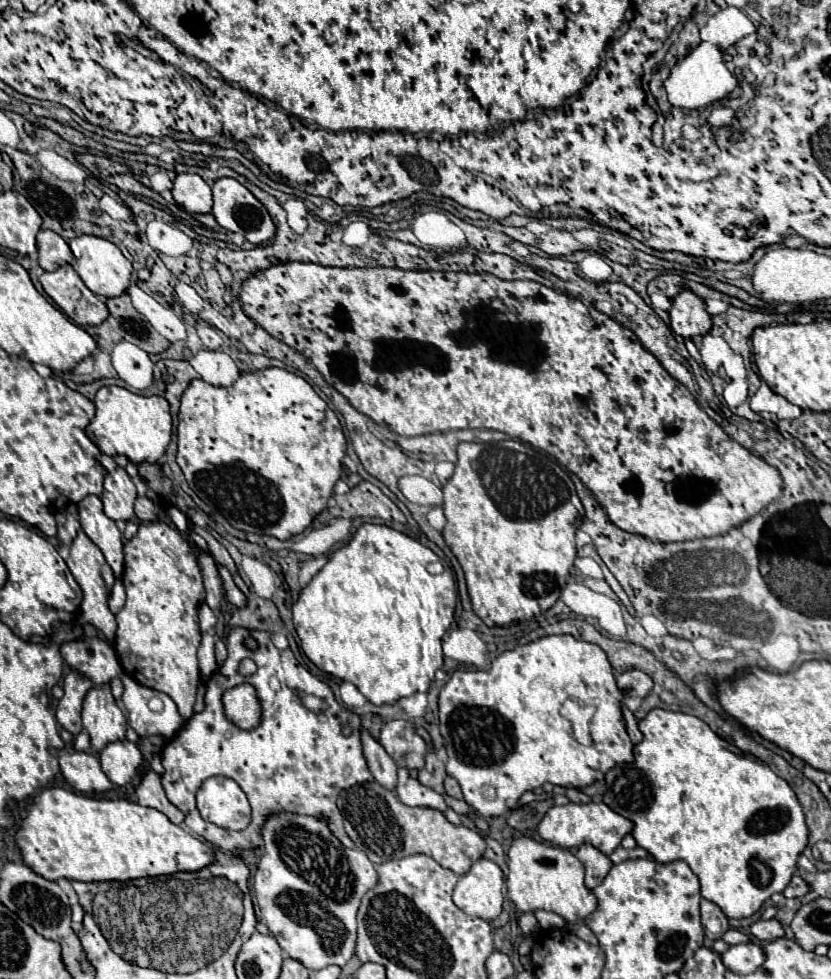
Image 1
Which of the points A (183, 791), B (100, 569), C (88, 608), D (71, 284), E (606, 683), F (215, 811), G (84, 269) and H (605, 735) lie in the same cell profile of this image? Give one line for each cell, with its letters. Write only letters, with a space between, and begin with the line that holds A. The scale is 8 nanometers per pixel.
A
B C
D
E H
F
G

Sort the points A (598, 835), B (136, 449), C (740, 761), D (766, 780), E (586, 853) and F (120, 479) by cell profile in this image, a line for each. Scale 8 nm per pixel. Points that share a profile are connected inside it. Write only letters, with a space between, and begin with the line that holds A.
A
B
C D
E
F

